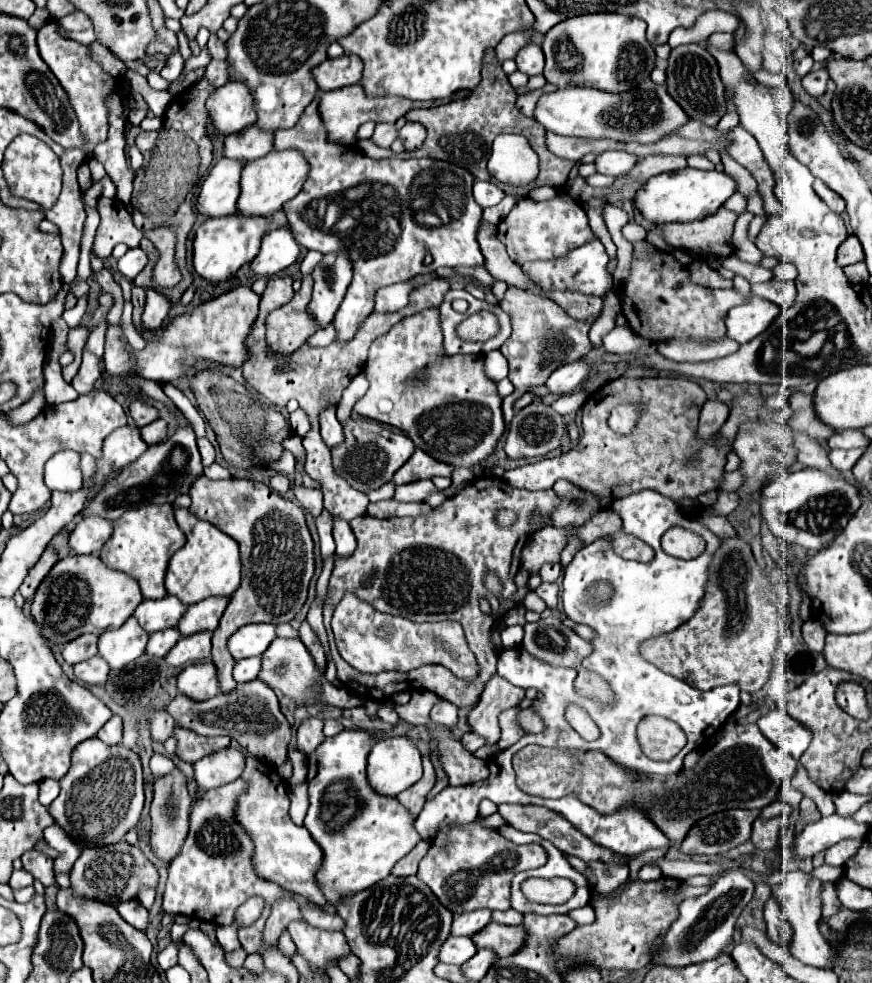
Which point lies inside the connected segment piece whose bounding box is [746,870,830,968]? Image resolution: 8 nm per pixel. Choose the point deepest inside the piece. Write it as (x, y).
(798, 893)

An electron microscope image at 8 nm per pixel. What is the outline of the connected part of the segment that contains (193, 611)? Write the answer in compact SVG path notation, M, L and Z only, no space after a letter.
M206 598L194 606L188 606L184 616L178 622L178 630L182 636L192 636L198 632L214 632L218 628L218 620L224 614L228 598Z

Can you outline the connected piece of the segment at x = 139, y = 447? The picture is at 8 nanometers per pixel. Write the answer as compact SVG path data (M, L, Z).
M122 426L116 428L106 440L104 440L104 452L102 458L96 460L96 474L94 474L94 484L96 490L98 486L102 486L102 482L106 482L106 478L112 476L112 472L122 470L124 466L128 466L130 462L134 462L134 458L138 458L140 454L146 452L146 444L140 438L140 430L136 426Z

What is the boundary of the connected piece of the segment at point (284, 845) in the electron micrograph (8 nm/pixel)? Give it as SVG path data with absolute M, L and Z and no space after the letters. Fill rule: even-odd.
M246 758L242 776L248 782L248 790L238 796L234 808L234 820L246 830L254 842L252 864L254 872L270 882L276 882L284 890L310 898L314 904L326 904L322 890L314 878L316 870L322 864L322 850L312 840L310 832L304 826L296 826L288 816L288 788L286 780L274 772L274 764L262 762L258 758Z

